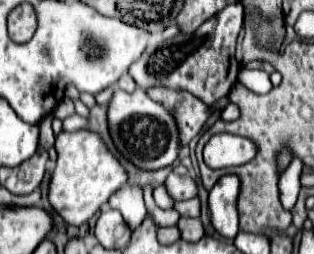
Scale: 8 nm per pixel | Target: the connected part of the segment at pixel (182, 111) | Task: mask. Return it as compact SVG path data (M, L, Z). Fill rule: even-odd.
M150 87L148 95L156 101L162 101L176 115L182 145L186 145L192 137L196 137L204 127L206 119L210 117L210 107L188 91L176 91L168 87Z

